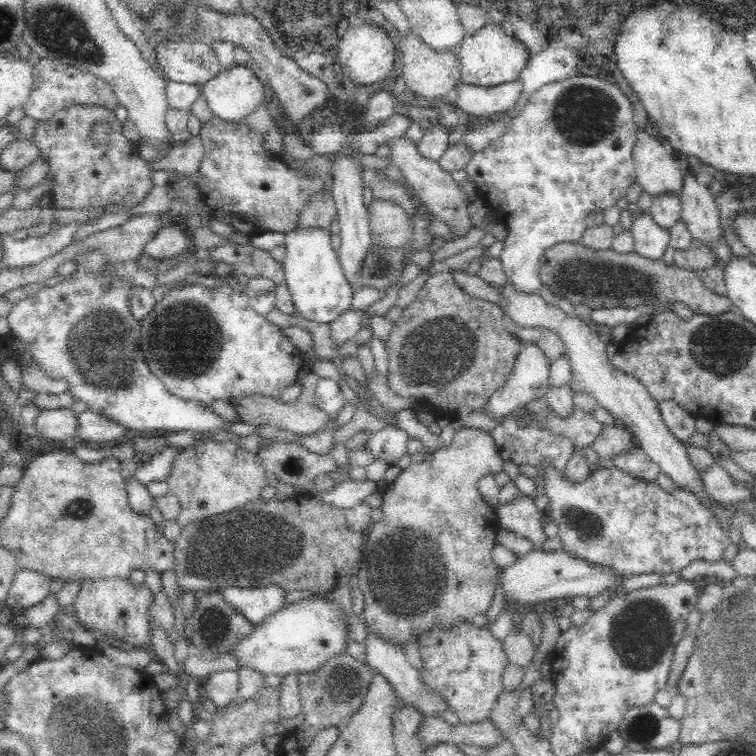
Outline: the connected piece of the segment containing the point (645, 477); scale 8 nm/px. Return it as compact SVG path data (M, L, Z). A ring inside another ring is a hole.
M637 446L632 452L614 459L617 470L630 474L642 482L654 484L660 473L659 467Z

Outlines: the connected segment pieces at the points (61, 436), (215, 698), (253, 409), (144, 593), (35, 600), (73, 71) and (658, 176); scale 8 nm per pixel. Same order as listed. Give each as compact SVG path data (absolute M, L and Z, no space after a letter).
M70 408L42 409L33 425L38 433L36 438L40 437L48 441L64 441L73 438L77 426L75 416L76 414Z
M238 670L210 674L198 690L201 698L209 698L217 708L238 703L240 675Z
M310 372L301 380L302 389L298 398L291 403L282 403L280 399L269 399L262 396L248 397L244 401L236 401L232 404L240 416L240 420L258 427L260 424L268 424L286 430L294 435L305 436L310 434L334 433L340 428L340 416L330 415L316 402L317 389L316 373Z
M96 581L79 590L73 604L75 619L95 635L111 633L122 647L147 648L150 645L149 605L153 595L146 584L134 587L129 581Z
M21 570L11 588L7 605L14 610L31 609L33 606L39 605L51 593L50 582L51 580L44 577L44 574Z
M35 59L30 71L32 71L33 79L32 91L28 101L24 102L22 107L25 116L36 122L50 120L56 113L74 105L101 106L108 110L118 105L111 87L91 72L66 66L62 62L50 59Z
M640 129L634 157L635 178L646 194L653 198L667 194L679 197L682 194L686 172L668 154L657 135Z

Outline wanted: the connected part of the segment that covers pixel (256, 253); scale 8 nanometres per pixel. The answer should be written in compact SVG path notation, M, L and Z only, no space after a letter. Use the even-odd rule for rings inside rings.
M222 244L212 253L212 258L232 265L233 272L240 272L248 278L264 277L275 284L284 283L283 265L268 251L255 246Z

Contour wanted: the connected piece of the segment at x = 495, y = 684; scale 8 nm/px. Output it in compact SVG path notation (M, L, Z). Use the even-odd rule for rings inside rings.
M463 622L451 632L436 629L428 636L420 637L417 645L424 659L422 678L450 701L452 713L460 722L472 724L488 719L496 694L503 689L503 669L508 664L502 651L502 643L492 636L488 627L476 627Z

